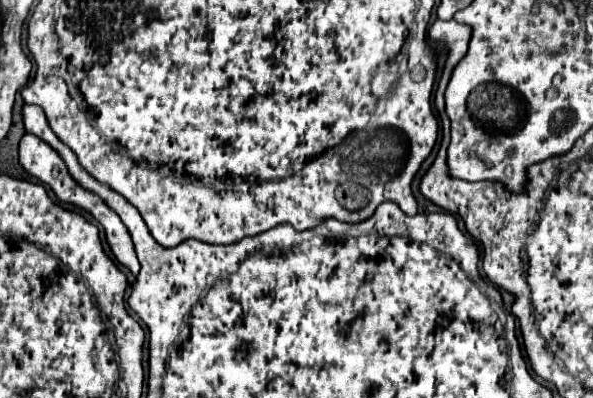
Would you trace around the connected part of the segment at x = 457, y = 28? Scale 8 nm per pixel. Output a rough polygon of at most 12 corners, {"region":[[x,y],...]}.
{"region":[[437,19],[429,39],[445,43],[449,57],[443,81],[467,53],[471,27],[465,23]]}

